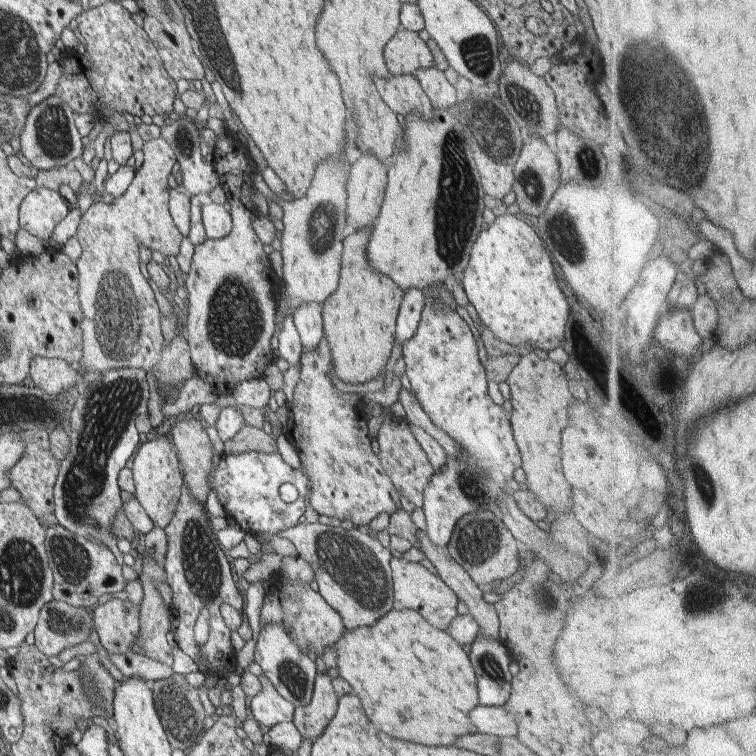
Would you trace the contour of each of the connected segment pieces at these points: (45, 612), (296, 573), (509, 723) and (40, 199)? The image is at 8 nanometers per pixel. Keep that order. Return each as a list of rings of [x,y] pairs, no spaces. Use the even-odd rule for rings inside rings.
[[[52,600],[40,610],[33,630],[35,646],[47,658],[58,656],[62,650],[88,640],[92,628],[95,626],[91,611]]]
[[[283,556],[280,572],[269,578],[270,588],[264,596],[264,605],[260,610],[260,624],[282,624],[282,628],[290,628],[290,636],[294,642],[307,652],[313,649],[320,655],[328,646],[333,646],[344,634],[342,617],[332,608],[320,593],[310,587],[314,580],[314,570],[300,556]],[[285,580],[292,580],[286,585]]]
[[[478,705],[474,710],[468,713],[470,722],[476,726],[480,733],[486,733],[497,737],[516,737],[518,734],[518,725],[514,714],[510,714],[500,706]]]
[[[36,187],[24,197],[19,208],[19,225],[26,232],[48,240],[52,231],[70,212],[69,204],[59,192]]]

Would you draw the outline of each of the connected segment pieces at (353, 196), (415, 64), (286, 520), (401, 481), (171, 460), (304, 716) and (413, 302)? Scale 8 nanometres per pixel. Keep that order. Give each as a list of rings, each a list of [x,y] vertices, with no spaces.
[[[364,154],[356,160],[352,170],[347,173],[348,229],[373,226],[384,202],[387,182],[386,166],[382,166],[374,154]]]
[[[409,30],[398,31],[384,47],[385,63],[391,74],[412,75],[418,68],[434,67],[432,52],[418,33]]]
[[[256,451],[222,456],[220,464],[208,476],[208,484],[216,490],[226,513],[245,533],[256,534],[283,534],[298,524],[308,503],[308,481],[307,475],[300,469],[292,468],[280,453],[262,454]]]
[[[386,415],[381,424],[381,428],[377,435],[377,444],[380,448],[378,456],[386,474],[392,480],[394,488],[398,490],[398,494],[406,500],[410,500],[412,504],[420,508],[423,505],[423,490],[430,480],[430,476],[434,474],[432,464],[428,460],[428,456],[414,434],[410,430],[411,423],[403,416],[400,415]]]
[[[154,436],[154,440],[146,442],[136,450],[132,464],[133,481],[135,484],[134,496],[142,504],[142,508],[156,528],[165,528],[174,518],[178,502],[184,487],[183,471],[179,463],[174,444],[169,436]]]
[[[327,672],[318,673],[310,704],[298,706],[293,714],[293,722],[304,740],[315,741],[324,732],[337,711],[338,699]]]
[[[409,288],[405,291],[396,323],[396,344],[402,346],[402,344],[406,344],[408,338],[414,336],[424,306],[425,294],[422,293],[420,288]]]

